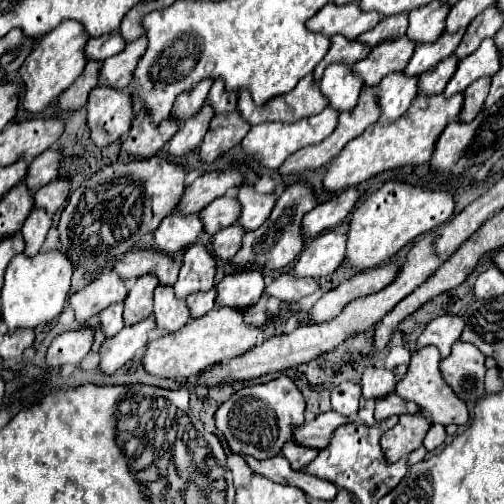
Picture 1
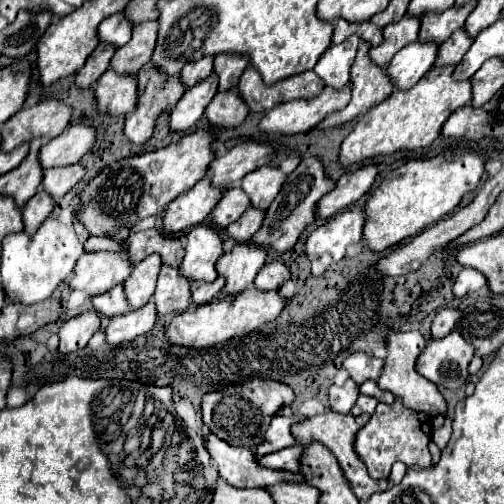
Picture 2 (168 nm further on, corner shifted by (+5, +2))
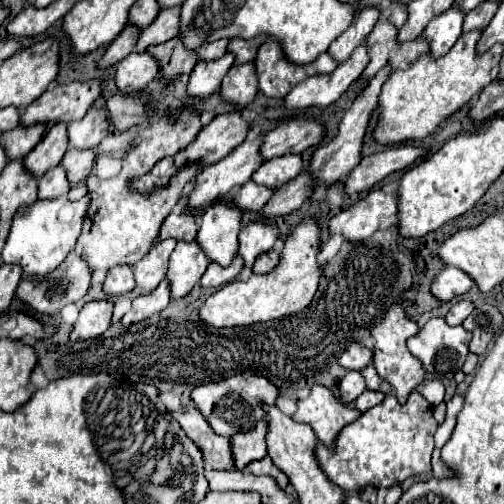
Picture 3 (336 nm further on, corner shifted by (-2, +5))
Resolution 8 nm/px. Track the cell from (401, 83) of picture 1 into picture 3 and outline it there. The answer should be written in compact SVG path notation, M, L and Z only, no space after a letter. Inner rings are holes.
M447 9L445 13L441 13L439 17L435 17L435 21L431 21L421 37L425 41L429 41L429 53L431 59L439 59L443 57L459 39L461 35L461 25L463 25L463 13L459 13L459 9Z

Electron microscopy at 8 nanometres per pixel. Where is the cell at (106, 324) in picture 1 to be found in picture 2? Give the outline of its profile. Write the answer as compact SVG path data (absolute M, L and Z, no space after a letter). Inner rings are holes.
M122 284L116 286L116 288L110 288L108 292L104 292L104 294L100 294L100 296L94 296L92 302L94 302L96 312L106 314L108 318L118 316L118 314L126 314L126 312L128 312L128 302L126 302Z

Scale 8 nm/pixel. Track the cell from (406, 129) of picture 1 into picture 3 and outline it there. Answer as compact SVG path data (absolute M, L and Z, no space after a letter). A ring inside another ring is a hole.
M471 31L459 37L451 51L433 61L429 55L419 57L415 65L403 67L399 73L391 73L379 95L379 119L373 127L373 141L379 145L395 145L405 141L417 141L429 137L449 115L467 105L475 95L497 79L499 59L503 45L495 45L483 57L475 53L475 45L481 33Z

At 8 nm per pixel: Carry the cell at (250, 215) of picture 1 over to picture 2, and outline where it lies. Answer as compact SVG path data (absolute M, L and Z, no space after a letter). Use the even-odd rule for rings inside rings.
M262 166L244 176L242 190L248 194L250 204L254 208L266 210L270 202L276 198L276 194L280 192L284 180L286 180L286 174L282 174L278 168Z

